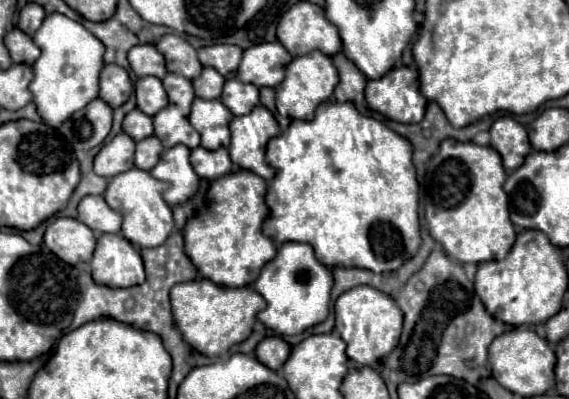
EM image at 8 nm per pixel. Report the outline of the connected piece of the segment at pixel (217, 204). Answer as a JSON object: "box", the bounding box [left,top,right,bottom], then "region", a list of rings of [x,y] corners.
{"box":[183,169,275,287],"region":[[[235,169],[215,181],[207,189],[207,205],[187,219],[183,229],[185,255],[197,271],[223,287],[247,287],[261,273],[263,265],[273,259],[275,243],[261,233],[261,223],[267,217],[265,181],[245,169]]]}

